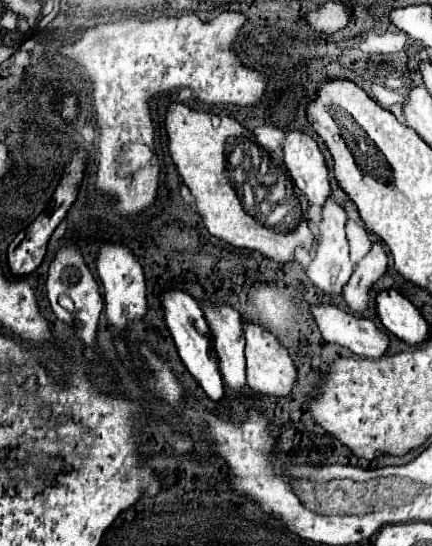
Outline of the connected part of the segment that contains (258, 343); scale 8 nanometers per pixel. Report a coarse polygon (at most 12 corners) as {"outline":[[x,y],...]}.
{"outline":[[241,315],[247,385],[287,397],[297,369],[279,339]]}

